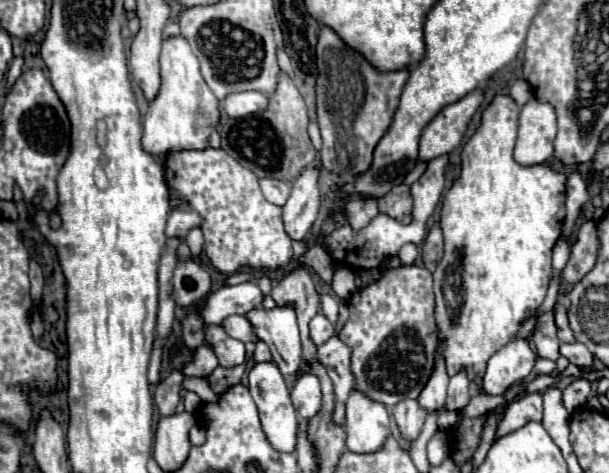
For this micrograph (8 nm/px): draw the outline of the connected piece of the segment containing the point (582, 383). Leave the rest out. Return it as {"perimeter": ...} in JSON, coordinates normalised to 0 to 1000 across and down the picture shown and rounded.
{"perimeter":[[[943,801],[926,827],[923,827],[923,848],[926,860],[939,873],[946,865],[956,865],[962,856],[969,831],[969,805],[966,801]]]}

